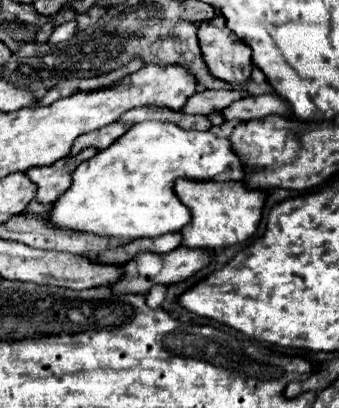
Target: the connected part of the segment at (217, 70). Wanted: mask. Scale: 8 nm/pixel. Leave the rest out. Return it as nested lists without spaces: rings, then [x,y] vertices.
[[[214,16],[210,24],[198,28],[198,44],[202,50],[202,60],[214,78],[232,86],[250,80],[254,68],[250,48],[240,44],[240,38],[226,28],[222,16]]]

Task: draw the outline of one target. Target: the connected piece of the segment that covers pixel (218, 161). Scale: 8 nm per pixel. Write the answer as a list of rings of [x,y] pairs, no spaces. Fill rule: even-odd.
[[[140,122],[124,132],[106,150],[100,150],[90,160],[84,160],[72,174],[72,186],[54,202],[50,210],[50,224],[64,230],[88,232],[108,238],[144,238],[178,232],[190,220],[188,208],[174,194],[174,180],[241,181],[244,168],[240,158],[230,152],[228,138],[218,138],[210,132],[180,130],[172,122]]]

